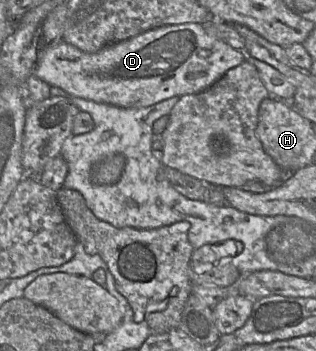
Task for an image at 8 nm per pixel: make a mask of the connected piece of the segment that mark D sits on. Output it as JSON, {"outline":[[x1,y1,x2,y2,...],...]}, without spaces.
{"outline":[[184,23,148,30,132,38,109,44,95,53,81,51,66,42,48,45,39,51,34,74,50,86,59,87,74,97,120,108,146,108,172,97,203,92,245,59,245,51,235,50,210,36,203,24]]}

